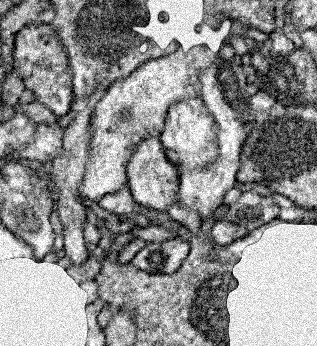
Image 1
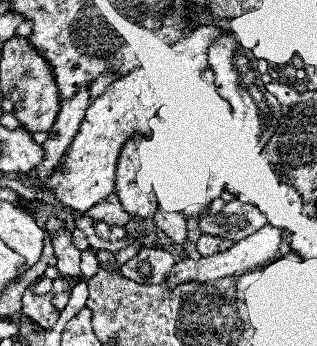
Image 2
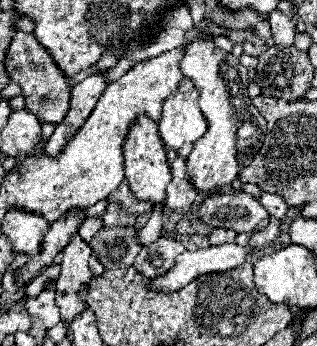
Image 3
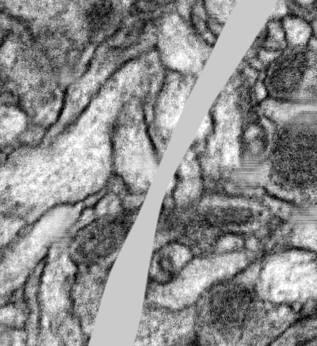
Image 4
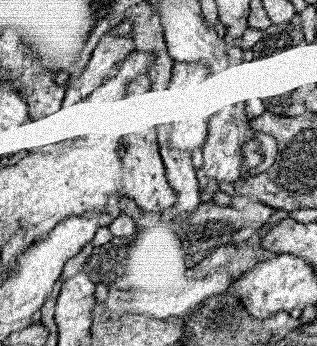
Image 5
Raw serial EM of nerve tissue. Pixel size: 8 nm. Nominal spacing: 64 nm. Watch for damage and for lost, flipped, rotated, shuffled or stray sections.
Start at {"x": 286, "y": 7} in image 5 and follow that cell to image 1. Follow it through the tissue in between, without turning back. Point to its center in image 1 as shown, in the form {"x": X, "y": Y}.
{"x": 277, "y": 46}

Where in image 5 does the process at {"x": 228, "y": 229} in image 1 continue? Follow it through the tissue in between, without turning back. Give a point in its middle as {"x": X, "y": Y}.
{"x": 239, "y": 260}

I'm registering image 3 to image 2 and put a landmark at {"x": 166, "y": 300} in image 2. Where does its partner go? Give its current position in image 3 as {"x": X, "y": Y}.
{"x": 180, "y": 288}

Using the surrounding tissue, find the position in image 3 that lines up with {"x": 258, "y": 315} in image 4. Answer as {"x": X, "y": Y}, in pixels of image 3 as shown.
{"x": 251, "y": 312}

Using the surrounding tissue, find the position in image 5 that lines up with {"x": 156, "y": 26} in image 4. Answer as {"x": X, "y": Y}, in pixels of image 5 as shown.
{"x": 164, "y": 18}

